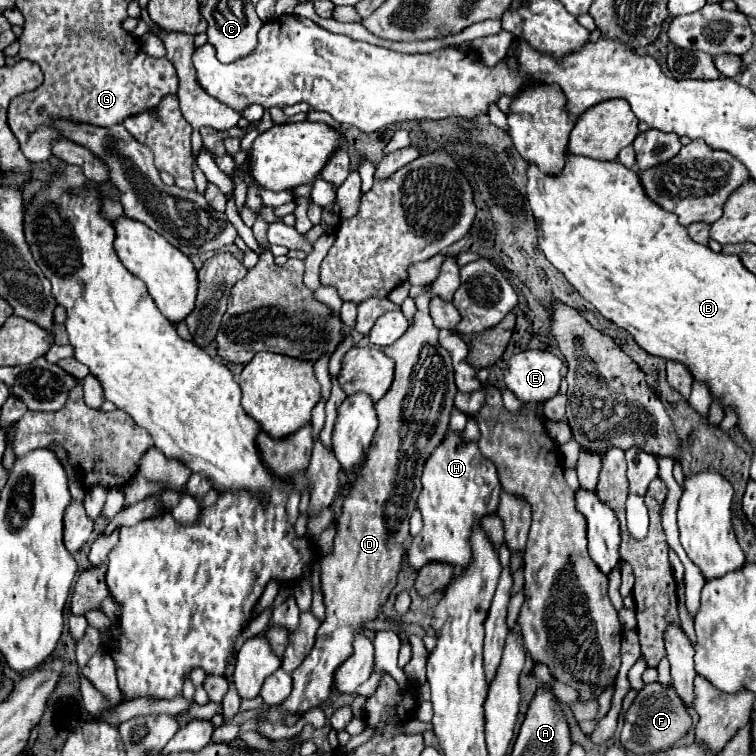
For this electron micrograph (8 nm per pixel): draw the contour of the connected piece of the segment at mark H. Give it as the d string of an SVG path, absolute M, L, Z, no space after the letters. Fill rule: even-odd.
M450 434L436 452L428 458L422 472L422 492L418 496L418 510L422 514L422 530L412 538L404 550L404 558L412 570L420 570L430 562L444 562L452 566L466 566L472 560L470 534L474 526L488 514L494 514L500 504L500 480L496 466L482 456L476 442L462 444L458 434Z

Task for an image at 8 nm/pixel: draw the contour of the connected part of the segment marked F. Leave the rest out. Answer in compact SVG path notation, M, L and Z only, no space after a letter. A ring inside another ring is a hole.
M658 682L646 684L634 704L626 710L624 726L620 734L620 744L634 754L656 754L660 750L666 750L674 746L692 726L692 718L688 714L688 708L684 708L682 700L676 696L676 692L670 686L662 686Z

